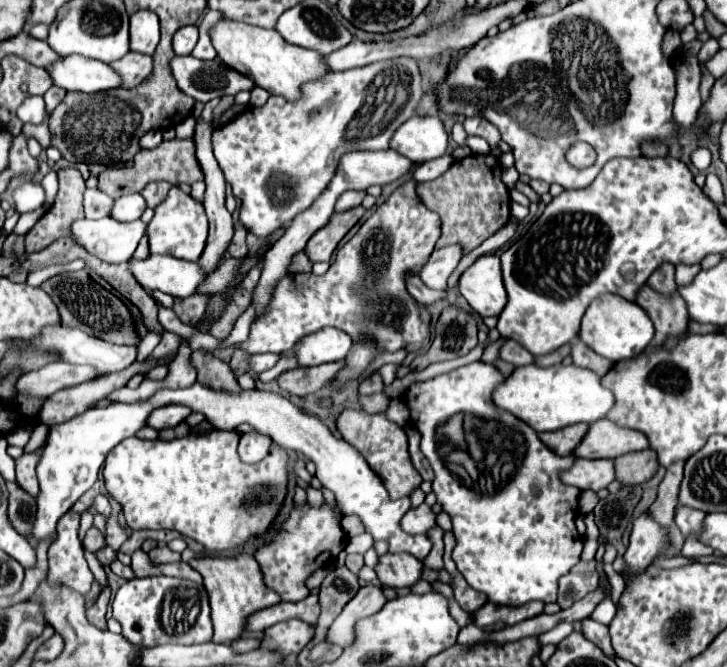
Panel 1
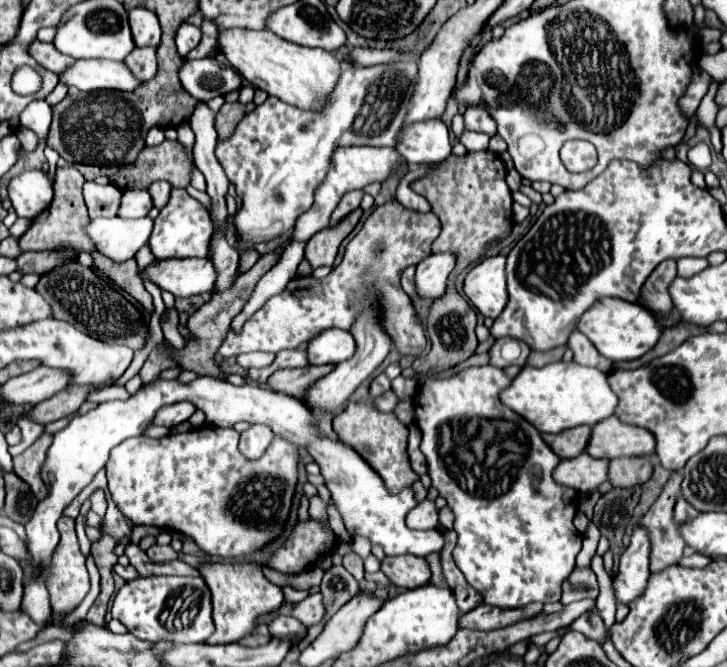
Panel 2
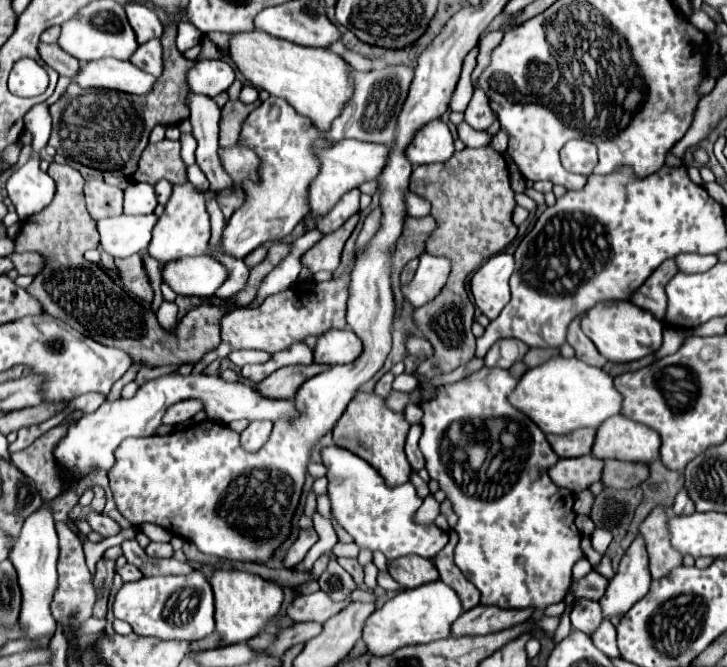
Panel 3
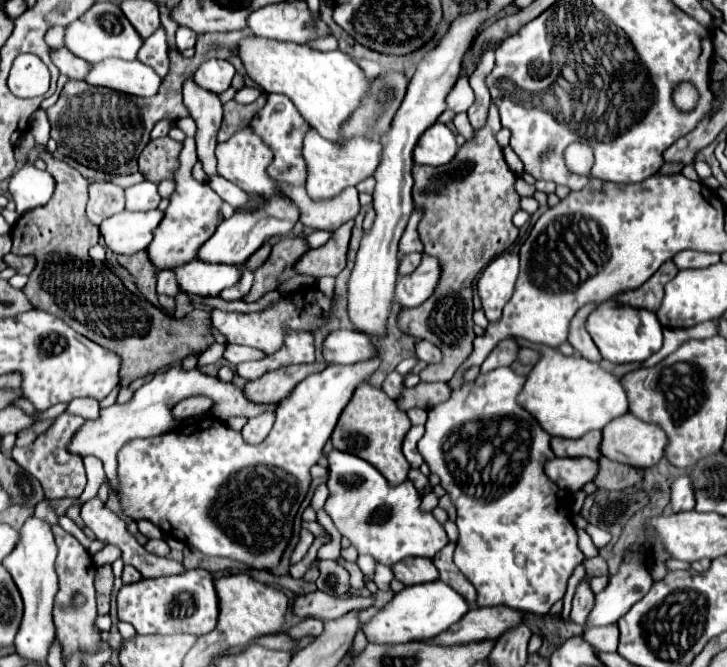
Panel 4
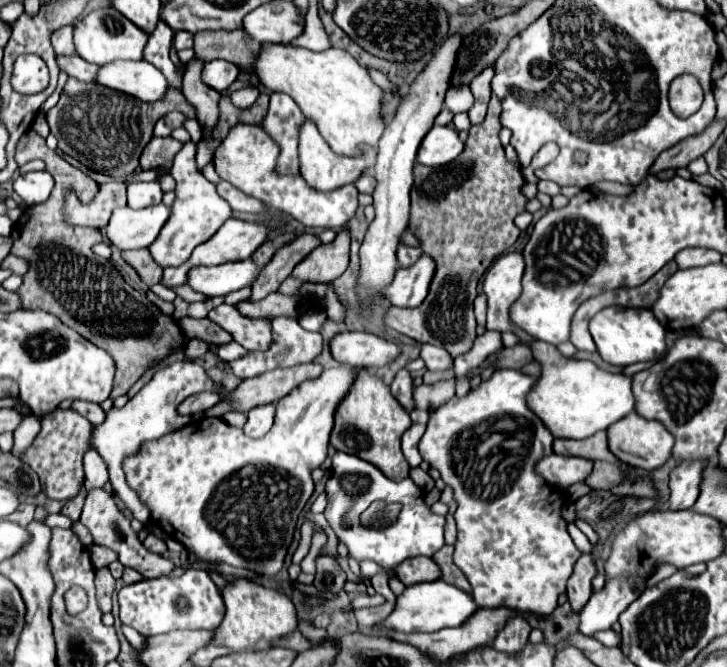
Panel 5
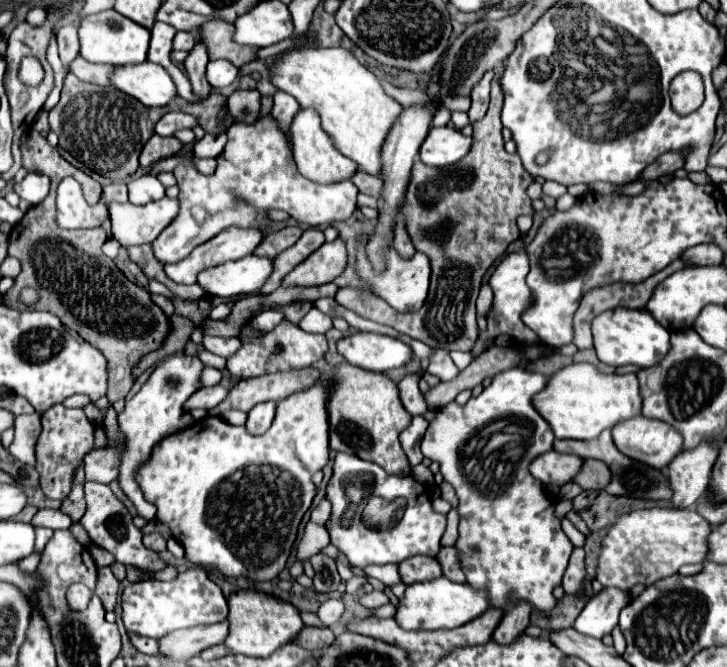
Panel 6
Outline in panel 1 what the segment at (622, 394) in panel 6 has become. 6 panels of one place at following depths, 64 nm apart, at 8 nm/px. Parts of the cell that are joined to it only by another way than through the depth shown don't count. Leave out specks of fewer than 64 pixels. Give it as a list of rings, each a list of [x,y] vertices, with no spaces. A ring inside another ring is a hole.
[[[530,364],[514,368],[514,372],[496,386],[496,392],[492,392],[492,402],[498,404],[498,408],[516,414],[530,428],[536,428],[536,432],[552,432],[570,424],[592,424],[604,418],[614,406],[614,396],[610,390],[602,388],[600,376],[592,370],[574,364],[556,364],[548,368]]]

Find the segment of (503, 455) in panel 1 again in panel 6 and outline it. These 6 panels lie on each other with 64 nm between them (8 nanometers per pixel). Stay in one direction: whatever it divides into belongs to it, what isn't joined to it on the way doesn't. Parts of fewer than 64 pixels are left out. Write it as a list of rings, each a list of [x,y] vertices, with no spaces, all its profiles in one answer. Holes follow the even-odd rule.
[[[522,368],[504,370],[492,378],[490,386],[486,386],[480,396],[470,398],[464,406],[452,402],[436,412],[422,438],[422,454],[440,464],[444,480],[454,486],[460,500],[456,548],[460,552],[460,566],[464,568],[466,580],[472,584],[472,588],[484,588],[488,592],[488,600],[492,600],[492,606],[496,608],[528,602],[538,610],[552,610],[556,606],[552,592],[562,584],[562,576],[574,548],[568,536],[562,532],[560,520],[554,514],[554,502],[548,500],[544,484],[528,470],[530,462],[536,456],[552,450],[554,442],[552,428],[546,420],[542,420],[530,402],[532,396],[546,386],[546,382],[548,378],[536,372]]]

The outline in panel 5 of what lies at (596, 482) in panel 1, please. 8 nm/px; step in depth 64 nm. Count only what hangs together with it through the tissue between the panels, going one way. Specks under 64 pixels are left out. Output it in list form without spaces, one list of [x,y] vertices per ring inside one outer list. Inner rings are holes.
[[[550,454],[550,456],[544,456],[538,462],[536,472],[542,474],[548,484],[566,490],[572,484],[584,482],[590,476],[590,472],[592,472],[592,464],[594,462],[590,462],[586,458],[572,458],[572,456]]]

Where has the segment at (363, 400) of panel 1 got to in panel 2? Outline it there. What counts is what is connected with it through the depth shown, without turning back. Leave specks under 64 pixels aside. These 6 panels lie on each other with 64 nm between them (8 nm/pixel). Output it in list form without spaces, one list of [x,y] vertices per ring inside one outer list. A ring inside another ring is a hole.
[[[388,390],[388,392],[384,392],[384,396],[374,398],[372,404],[374,404],[380,412],[392,412],[392,410],[396,408],[396,404],[398,404],[398,398],[396,398],[396,394],[394,394],[392,390]]]

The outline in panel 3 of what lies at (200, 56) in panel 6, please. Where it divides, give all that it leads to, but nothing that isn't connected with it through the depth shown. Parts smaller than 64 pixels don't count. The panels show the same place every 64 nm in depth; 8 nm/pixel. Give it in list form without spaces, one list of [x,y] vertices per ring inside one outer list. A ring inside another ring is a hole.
[[[190,94],[190,124],[192,134],[198,140],[196,148],[196,164],[206,174],[210,182],[210,192],[218,196],[222,190],[232,186],[232,178],[224,172],[220,158],[218,158],[218,122],[220,122],[220,108],[216,102],[202,94]]]

